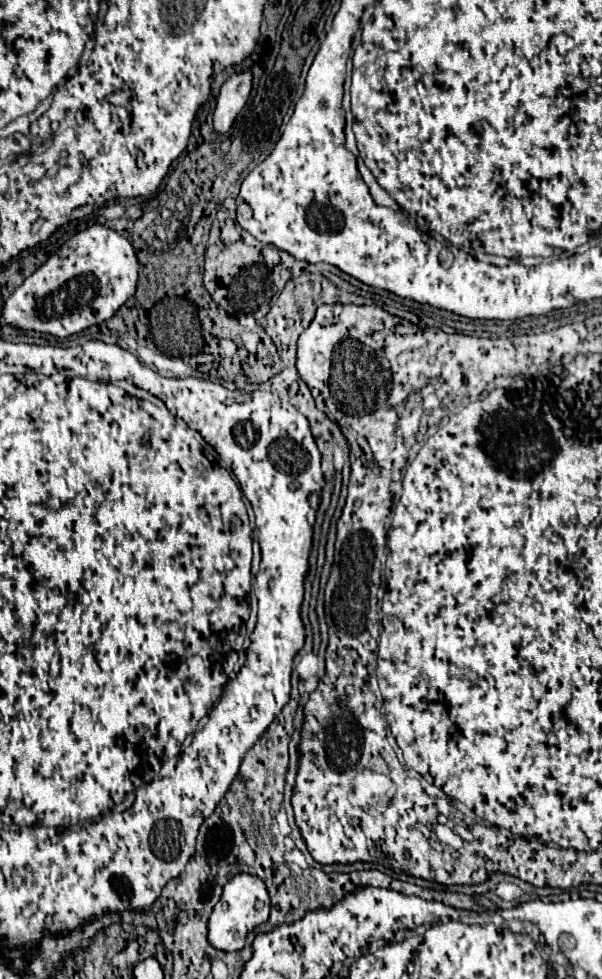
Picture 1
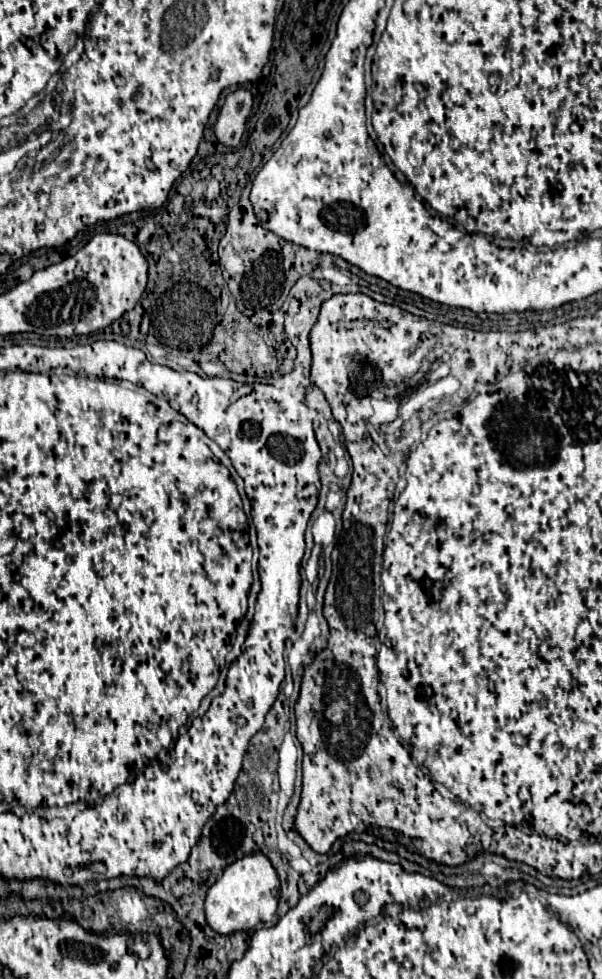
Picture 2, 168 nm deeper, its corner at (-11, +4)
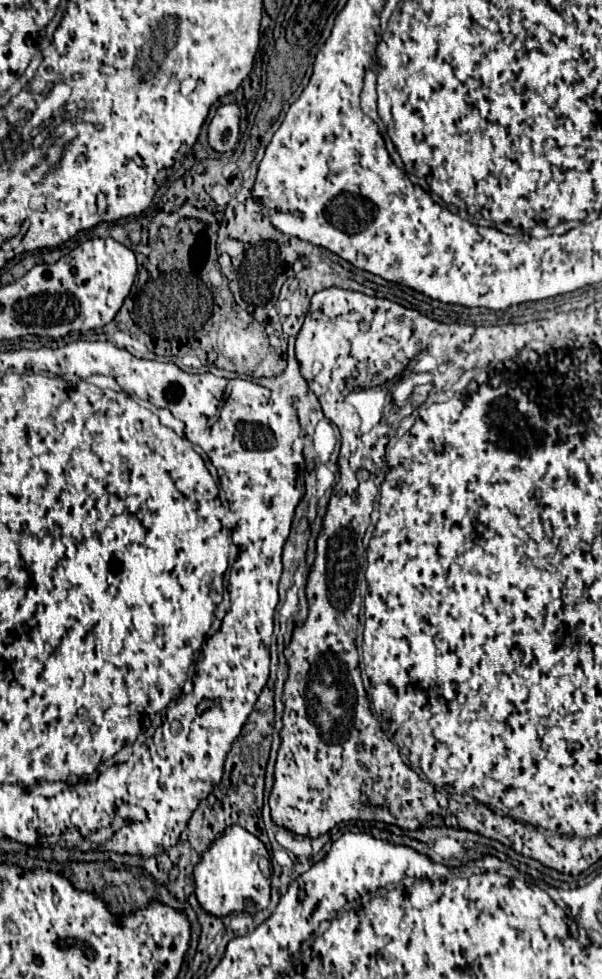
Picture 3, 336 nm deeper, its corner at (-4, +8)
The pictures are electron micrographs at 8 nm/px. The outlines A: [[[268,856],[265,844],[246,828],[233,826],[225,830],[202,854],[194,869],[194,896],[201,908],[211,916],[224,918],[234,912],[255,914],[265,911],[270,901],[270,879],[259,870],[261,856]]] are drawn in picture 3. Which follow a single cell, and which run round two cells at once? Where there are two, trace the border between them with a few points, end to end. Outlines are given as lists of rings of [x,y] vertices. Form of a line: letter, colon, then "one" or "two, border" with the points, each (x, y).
A: one

